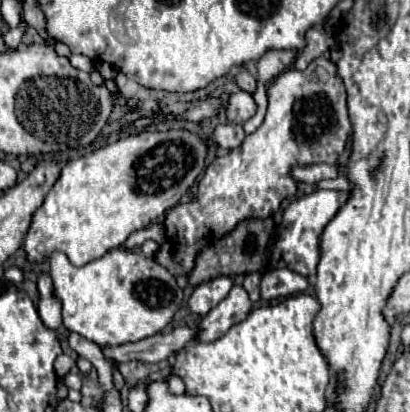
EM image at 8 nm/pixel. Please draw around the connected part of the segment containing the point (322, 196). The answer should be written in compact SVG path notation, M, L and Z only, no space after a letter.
M317 190L309 196L301 196L289 204L289 208L283 214L283 222L279 226L279 238L275 242L275 248L281 250L281 258L285 266L297 274L303 274L307 278L315 278L315 268L319 264L319 242L325 226L329 220L339 212L339 208L349 200L349 192L341 190Z

